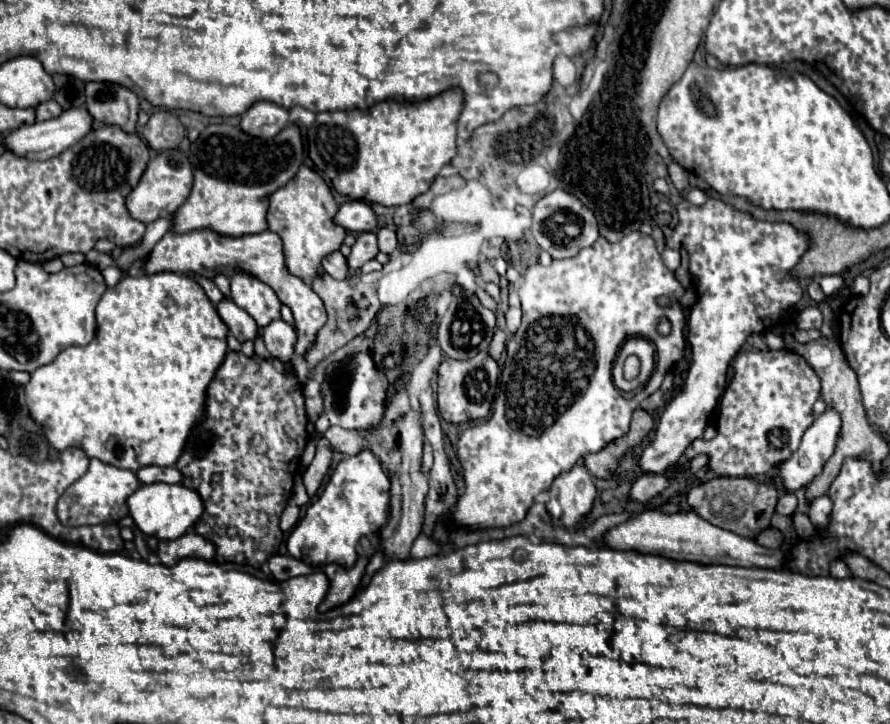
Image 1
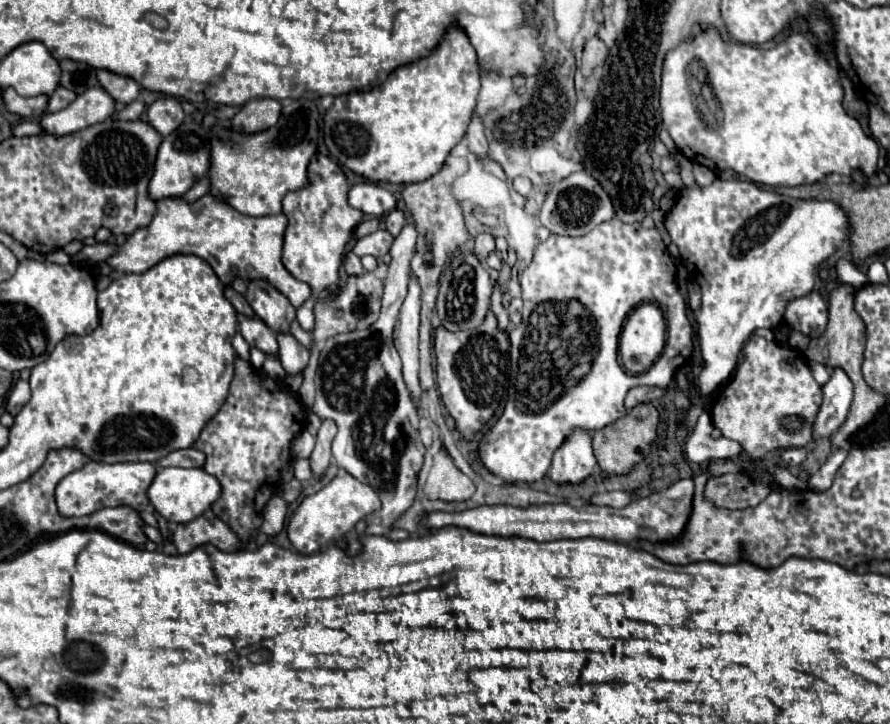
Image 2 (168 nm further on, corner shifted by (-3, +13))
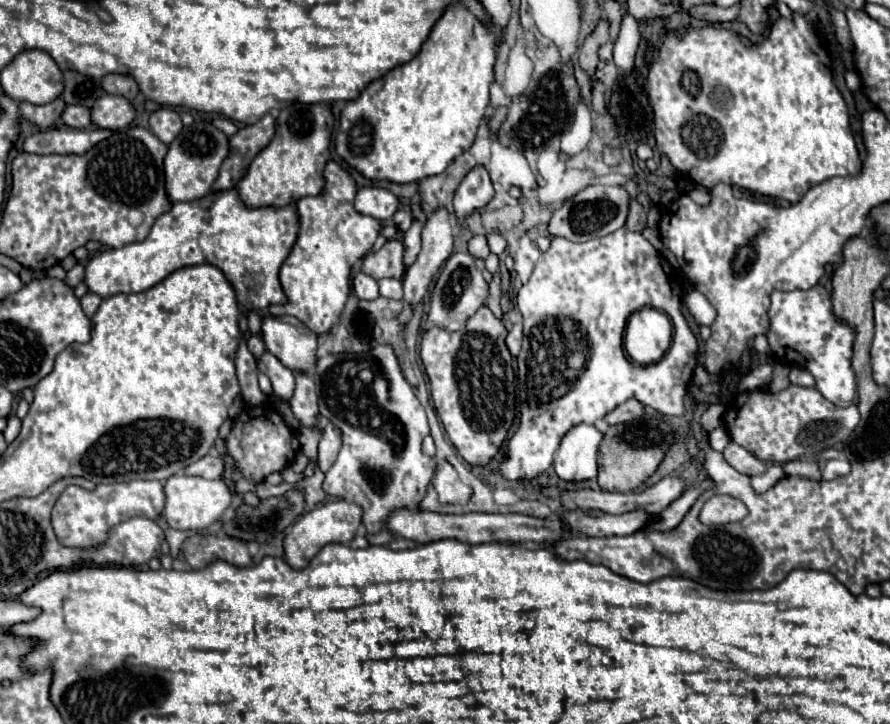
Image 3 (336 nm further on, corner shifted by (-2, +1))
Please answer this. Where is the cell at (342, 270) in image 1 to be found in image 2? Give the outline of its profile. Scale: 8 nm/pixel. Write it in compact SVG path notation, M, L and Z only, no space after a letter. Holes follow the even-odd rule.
M347 253L347 257L345 257L345 271L349 275L363 275L365 273L365 269L361 265L361 259L353 253Z

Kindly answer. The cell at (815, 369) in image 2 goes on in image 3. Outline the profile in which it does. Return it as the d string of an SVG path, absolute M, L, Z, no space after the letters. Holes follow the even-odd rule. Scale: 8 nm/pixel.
M792 367L792 371L790 371L790 383L800 385L800 387L814 387L816 385L814 377L806 369L802 369L802 367Z

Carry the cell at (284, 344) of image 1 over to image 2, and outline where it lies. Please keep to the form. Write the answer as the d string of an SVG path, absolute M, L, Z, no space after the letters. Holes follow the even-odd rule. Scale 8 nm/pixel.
M277 333L279 359L287 375L299 375L309 363L309 351L289 333Z

